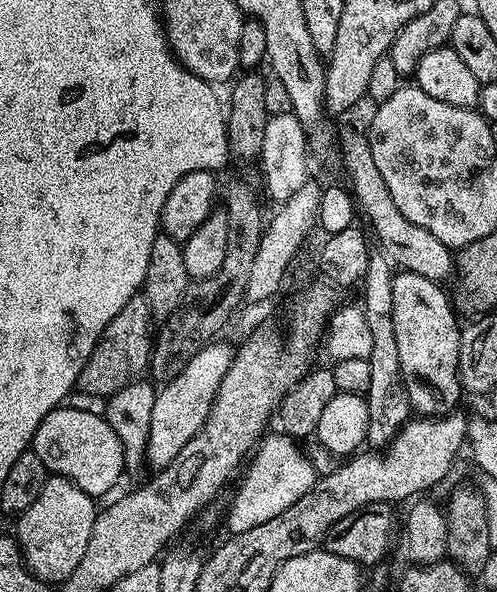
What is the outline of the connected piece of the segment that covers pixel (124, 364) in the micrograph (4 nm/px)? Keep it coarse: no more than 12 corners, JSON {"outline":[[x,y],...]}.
{"outline":[[149,302],[105,326],[78,391],[110,398],[148,371]]}

